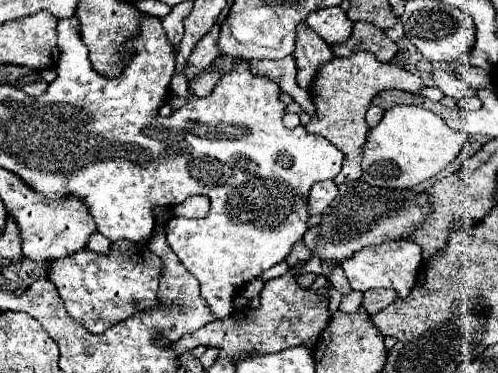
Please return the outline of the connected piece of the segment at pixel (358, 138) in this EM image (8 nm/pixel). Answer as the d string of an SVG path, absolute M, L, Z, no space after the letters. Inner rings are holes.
M355 52L347 58L333 58L319 68L309 88L309 94L315 104L315 114L311 116L309 124L305 124L305 130L327 138L339 150L345 152L347 160L343 164L341 174L337 174L337 178L333 180L335 184L361 178L361 156L359 154L361 154L361 146L365 144L365 136L369 130L365 122L365 114L375 94L379 94L381 90L393 90L393 88L417 94L423 88L423 82L419 76L407 72L405 68L395 66L391 62L379 62L373 54L367 54L367 52Z

